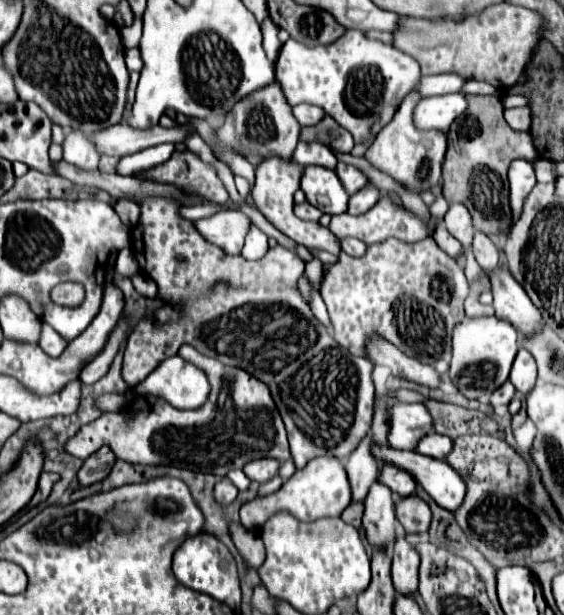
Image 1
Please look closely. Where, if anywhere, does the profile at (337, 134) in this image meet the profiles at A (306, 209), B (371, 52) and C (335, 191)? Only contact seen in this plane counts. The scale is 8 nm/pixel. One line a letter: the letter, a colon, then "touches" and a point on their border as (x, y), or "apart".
A: apart
B: touches (341, 126)
C: apart

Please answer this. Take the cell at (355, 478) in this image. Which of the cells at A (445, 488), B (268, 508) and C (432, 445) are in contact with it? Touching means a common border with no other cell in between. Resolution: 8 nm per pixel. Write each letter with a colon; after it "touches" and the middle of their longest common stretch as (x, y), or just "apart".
A: touches (372, 454)
B: touches (348, 481)
C: apart

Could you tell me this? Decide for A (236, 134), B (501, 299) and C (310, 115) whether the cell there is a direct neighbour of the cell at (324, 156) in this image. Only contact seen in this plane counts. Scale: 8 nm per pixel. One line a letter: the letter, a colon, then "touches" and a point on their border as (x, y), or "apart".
A: touches (294, 149)
B: apart
C: apart

